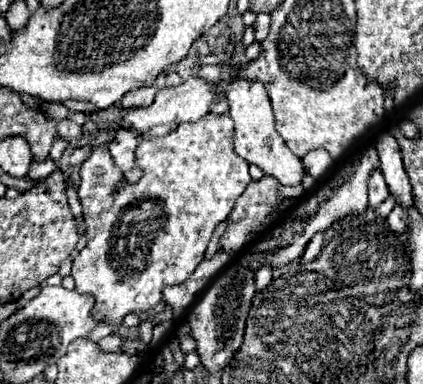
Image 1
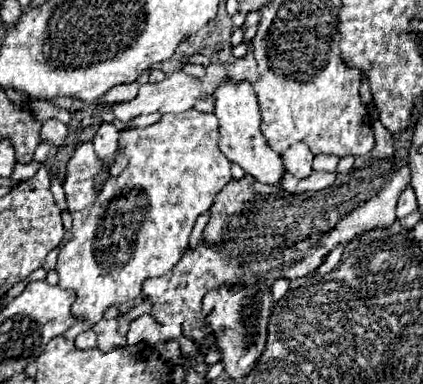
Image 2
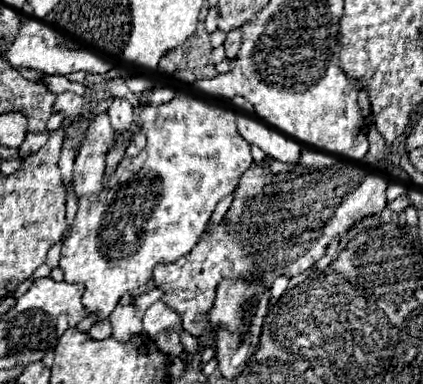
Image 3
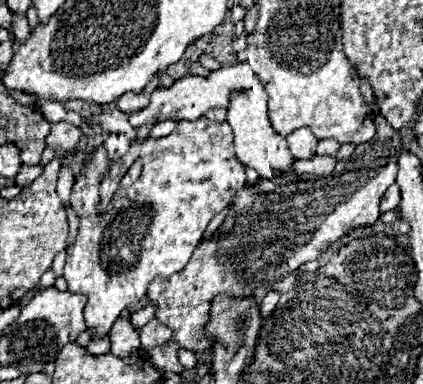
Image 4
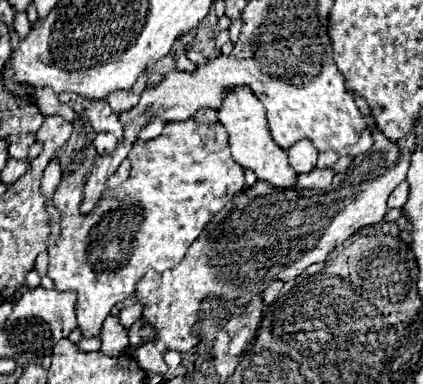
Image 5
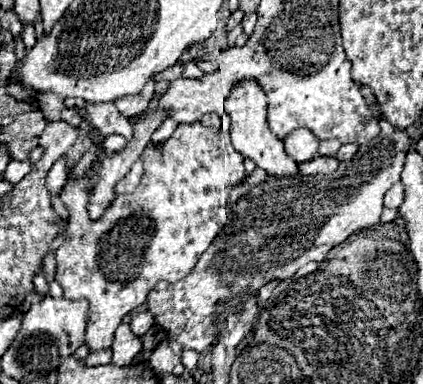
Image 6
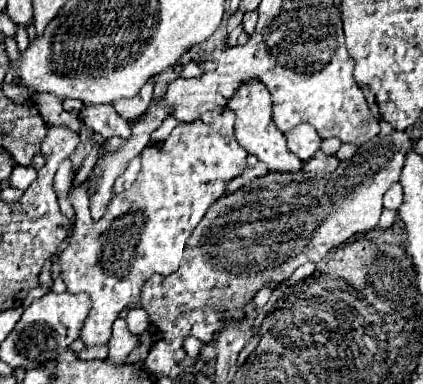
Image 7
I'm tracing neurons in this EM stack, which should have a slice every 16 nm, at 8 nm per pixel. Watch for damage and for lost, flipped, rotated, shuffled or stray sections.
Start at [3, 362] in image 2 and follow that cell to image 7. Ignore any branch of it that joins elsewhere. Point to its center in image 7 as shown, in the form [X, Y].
[53, 322]

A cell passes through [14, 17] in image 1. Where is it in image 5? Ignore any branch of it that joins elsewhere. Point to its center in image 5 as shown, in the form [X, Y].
[20, 18]

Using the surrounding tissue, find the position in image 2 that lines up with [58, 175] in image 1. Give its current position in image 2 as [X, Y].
[43, 174]

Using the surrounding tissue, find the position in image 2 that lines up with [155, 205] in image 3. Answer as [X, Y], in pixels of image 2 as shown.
[143, 218]

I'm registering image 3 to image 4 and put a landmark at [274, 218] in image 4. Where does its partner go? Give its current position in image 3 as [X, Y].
[282, 200]

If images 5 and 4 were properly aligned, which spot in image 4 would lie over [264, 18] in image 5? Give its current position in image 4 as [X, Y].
[279, 8]

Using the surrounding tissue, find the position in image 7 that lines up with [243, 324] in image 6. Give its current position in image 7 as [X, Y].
[244, 330]

